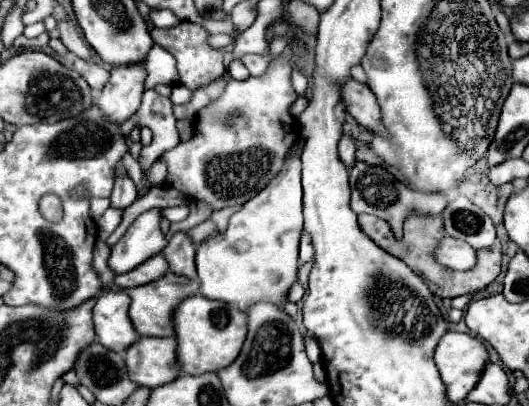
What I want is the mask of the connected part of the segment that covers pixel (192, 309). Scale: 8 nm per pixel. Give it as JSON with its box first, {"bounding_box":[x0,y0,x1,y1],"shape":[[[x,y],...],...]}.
{"bounding_box":[174,295,248,375],"shape":[[[202,295],[184,299],[174,313],[174,329],[178,339],[178,361],[188,375],[218,373],[226,365],[232,365],[240,355],[248,333],[248,315],[236,305],[212,301]]]}

